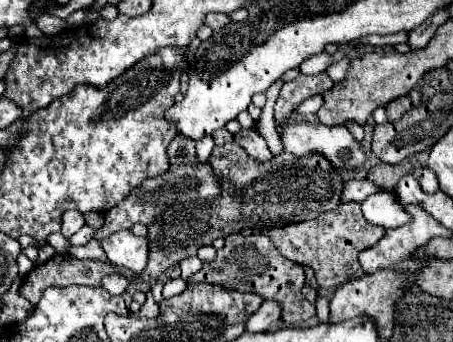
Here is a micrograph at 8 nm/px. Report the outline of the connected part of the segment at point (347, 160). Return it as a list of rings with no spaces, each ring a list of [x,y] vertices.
[[[289,123],[279,131],[283,151],[293,155],[305,155],[309,151],[321,151],[337,169],[357,169],[365,161],[363,145],[353,139],[347,127],[321,127],[321,123]]]

